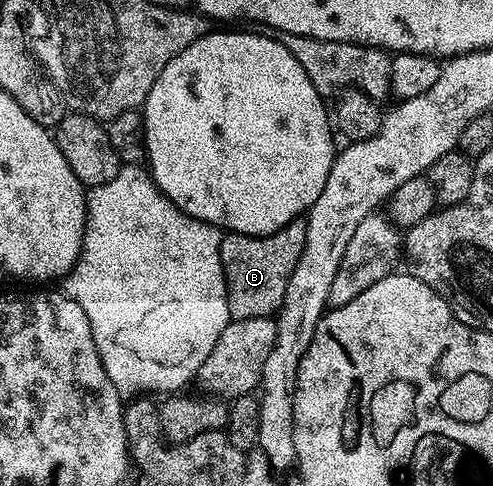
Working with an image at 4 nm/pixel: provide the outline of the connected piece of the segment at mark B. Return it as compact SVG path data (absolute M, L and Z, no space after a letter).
M290 221L272 235L249 237L227 232L220 243L220 259L226 276L228 311L233 319L252 319L277 314L282 307L284 291L292 271L304 251L306 222Z

